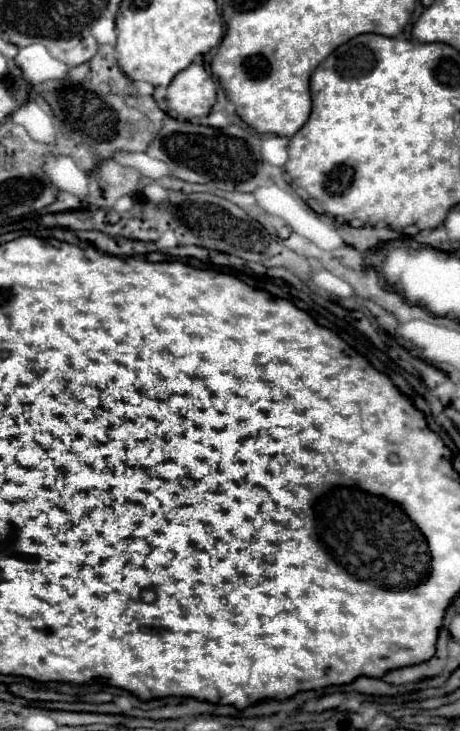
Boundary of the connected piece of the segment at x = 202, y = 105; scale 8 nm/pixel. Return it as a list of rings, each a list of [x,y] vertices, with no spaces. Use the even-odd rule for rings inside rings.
[[[193,63],[171,81],[167,87],[167,105],[181,119],[191,121],[195,117],[207,117],[215,105],[217,87],[203,65]]]

